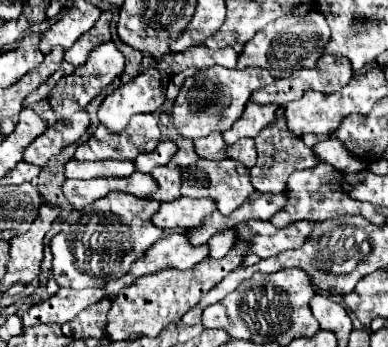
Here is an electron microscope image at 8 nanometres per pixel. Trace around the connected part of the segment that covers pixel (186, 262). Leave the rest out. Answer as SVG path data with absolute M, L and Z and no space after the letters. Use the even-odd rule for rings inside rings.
M186 231L166 235L164 239L154 243L142 259L134 261L130 271L124 277L111 279L105 285L105 288L108 295L113 296L118 294L125 286L130 285L134 279L142 277L142 275L150 275L150 273L166 269L166 267L190 269L192 265L206 259L208 251L210 251L208 245L198 245L198 247L192 245L190 243L190 233L186 235Z

